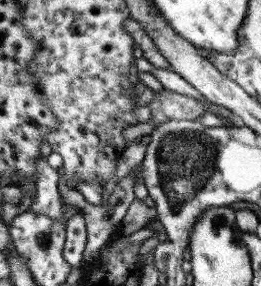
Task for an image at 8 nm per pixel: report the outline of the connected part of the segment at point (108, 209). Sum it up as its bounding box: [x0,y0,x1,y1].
[57,164,143,261]

